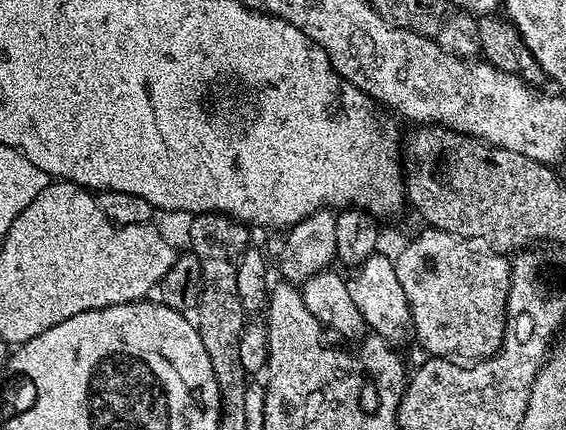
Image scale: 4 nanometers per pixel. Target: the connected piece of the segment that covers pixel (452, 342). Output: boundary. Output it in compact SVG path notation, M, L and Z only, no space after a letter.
M426 226L423 229L415 240L413 237L406 243L399 256L393 257L400 290L404 290L404 298L410 307L412 336L414 332L426 354L434 358L457 358L462 362L473 362L494 355L501 348L502 335L506 333L510 260L505 255L485 251L439 228Z

